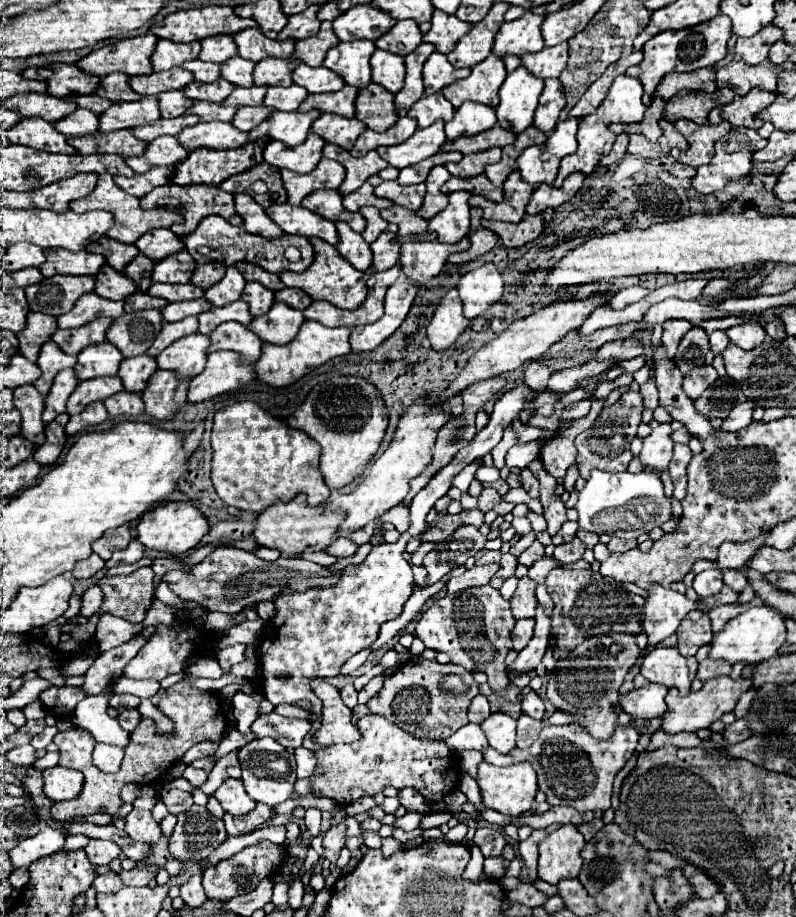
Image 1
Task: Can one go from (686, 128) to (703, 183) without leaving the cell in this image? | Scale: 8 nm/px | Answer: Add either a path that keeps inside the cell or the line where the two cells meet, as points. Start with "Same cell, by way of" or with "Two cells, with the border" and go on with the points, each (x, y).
Two cells, with the border (696, 168), (712, 160), (717, 142), (732, 131)

